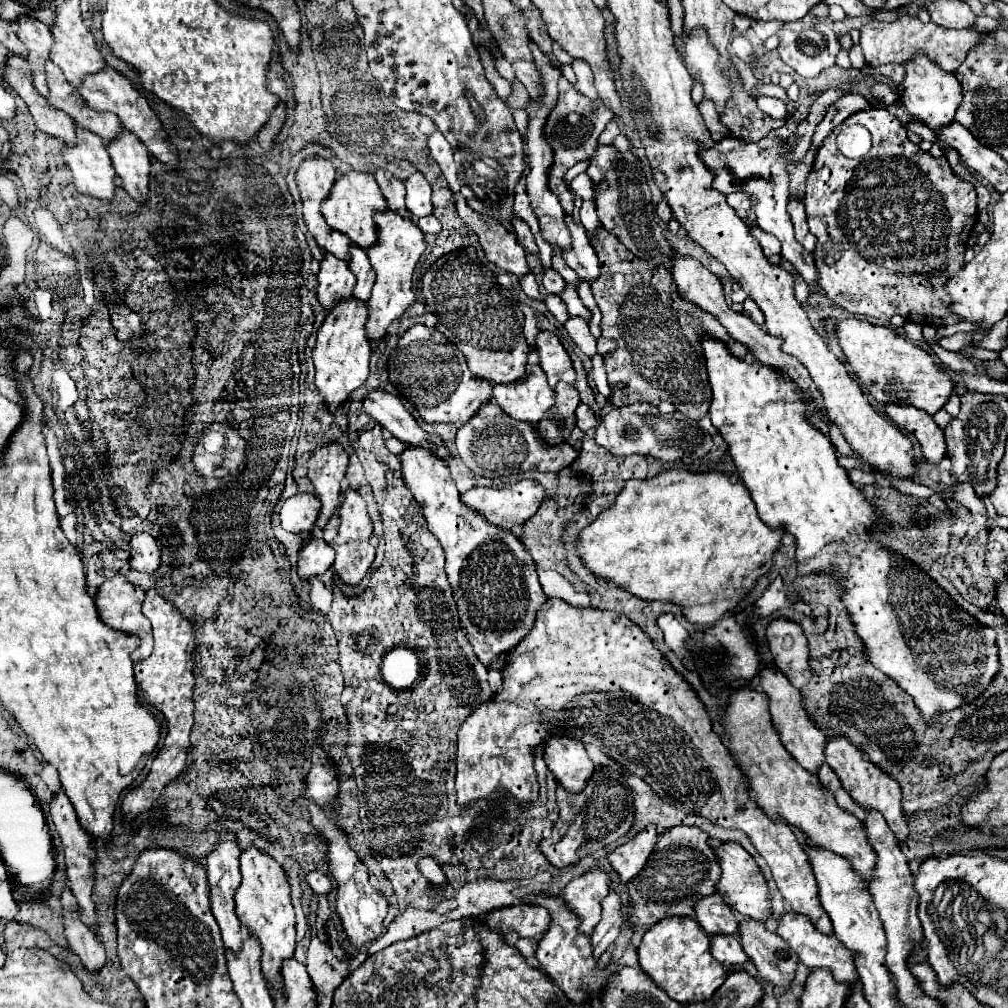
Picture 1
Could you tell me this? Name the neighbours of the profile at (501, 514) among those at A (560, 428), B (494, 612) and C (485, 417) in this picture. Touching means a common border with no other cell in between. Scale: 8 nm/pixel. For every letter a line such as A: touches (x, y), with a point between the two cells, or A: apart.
A: apart
B: touches (482, 515)
C: touches (514, 481)

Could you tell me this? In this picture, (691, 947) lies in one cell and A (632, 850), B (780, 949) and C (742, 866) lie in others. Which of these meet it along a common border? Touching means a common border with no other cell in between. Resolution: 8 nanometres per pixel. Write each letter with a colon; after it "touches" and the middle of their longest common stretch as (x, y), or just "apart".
A: apart
B: apart
C: apart

